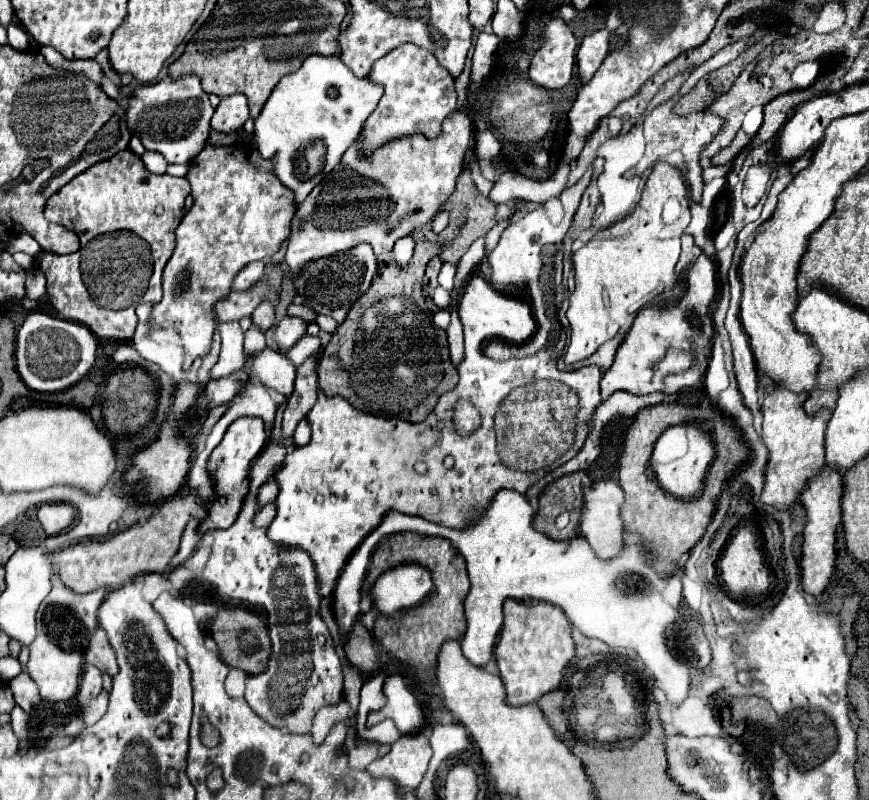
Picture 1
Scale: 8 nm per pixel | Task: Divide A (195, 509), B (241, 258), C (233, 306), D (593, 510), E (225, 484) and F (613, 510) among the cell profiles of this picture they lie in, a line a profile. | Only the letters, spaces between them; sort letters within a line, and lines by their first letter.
A
B
C
D F
E

